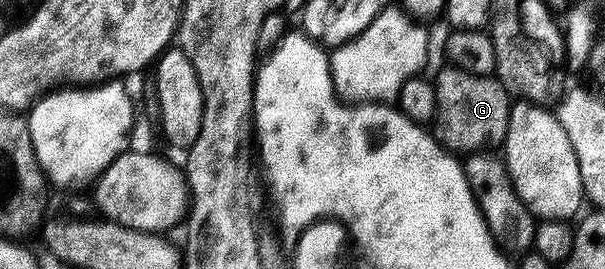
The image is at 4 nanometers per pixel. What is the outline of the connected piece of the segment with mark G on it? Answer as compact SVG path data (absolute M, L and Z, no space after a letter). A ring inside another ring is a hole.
M446 65L438 76L433 76L432 82L436 89L432 134L447 151L473 153L503 146L508 133L512 95L502 87L497 78Z

